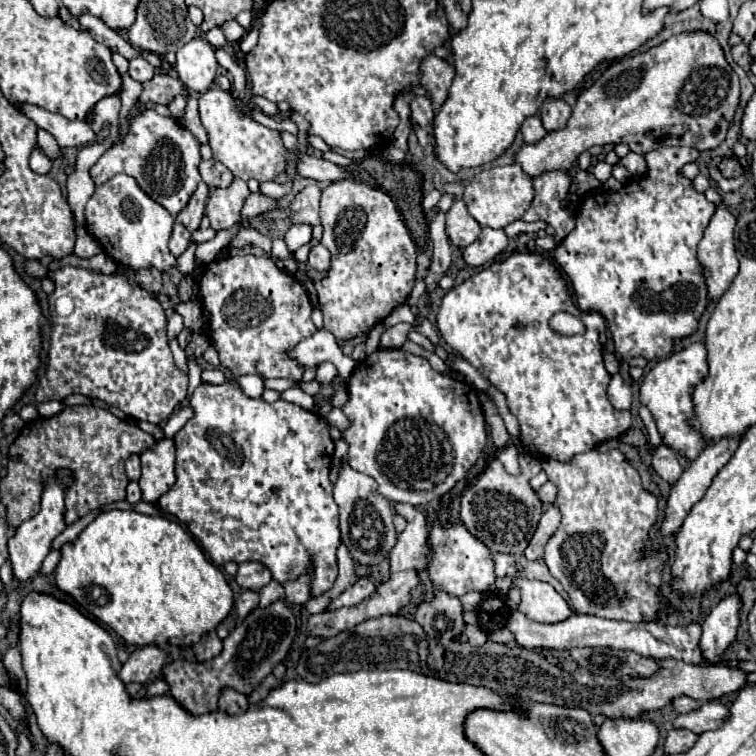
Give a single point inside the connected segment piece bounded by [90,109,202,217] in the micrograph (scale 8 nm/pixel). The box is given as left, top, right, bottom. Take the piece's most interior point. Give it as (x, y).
(163, 157)

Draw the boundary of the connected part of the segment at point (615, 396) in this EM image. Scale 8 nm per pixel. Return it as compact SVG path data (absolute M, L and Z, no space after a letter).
M618 373L612 375L610 387L608 387L608 397L616 409L630 409L630 403L632 403L630 383L626 383Z

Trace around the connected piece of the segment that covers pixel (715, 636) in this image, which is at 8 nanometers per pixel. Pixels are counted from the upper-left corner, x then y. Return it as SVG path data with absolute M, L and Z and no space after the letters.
M728 595L704 619L700 645L702 653L706 653L708 663L718 663L718 657L722 657L728 645L736 639L736 631L740 625L740 609L742 597Z

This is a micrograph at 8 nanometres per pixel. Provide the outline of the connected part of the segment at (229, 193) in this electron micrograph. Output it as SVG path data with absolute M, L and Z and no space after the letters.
M234 179L234 183L228 189L214 189L206 205L210 227L214 231L232 227L240 219L240 209L248 193L248 185L242 179Z

